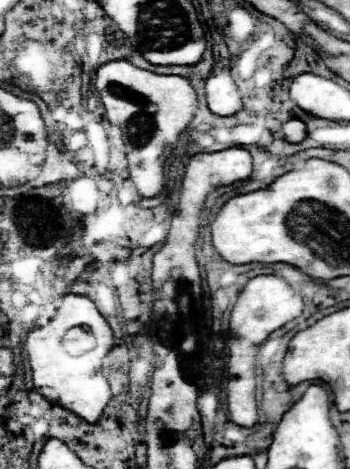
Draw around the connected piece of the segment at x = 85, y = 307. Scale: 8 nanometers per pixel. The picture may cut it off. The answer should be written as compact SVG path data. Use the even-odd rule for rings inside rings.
M67 294L61 302L57 316L47 326L31 330L25 340L25 350L33 370L33 386L47 400L71 410L85 422L95 424L111 400L109 382L99 376L99 366L113 346L113 332L87 296ZM75 326L87 330L87 334L79 334L79 342L71 340L69 330Z

